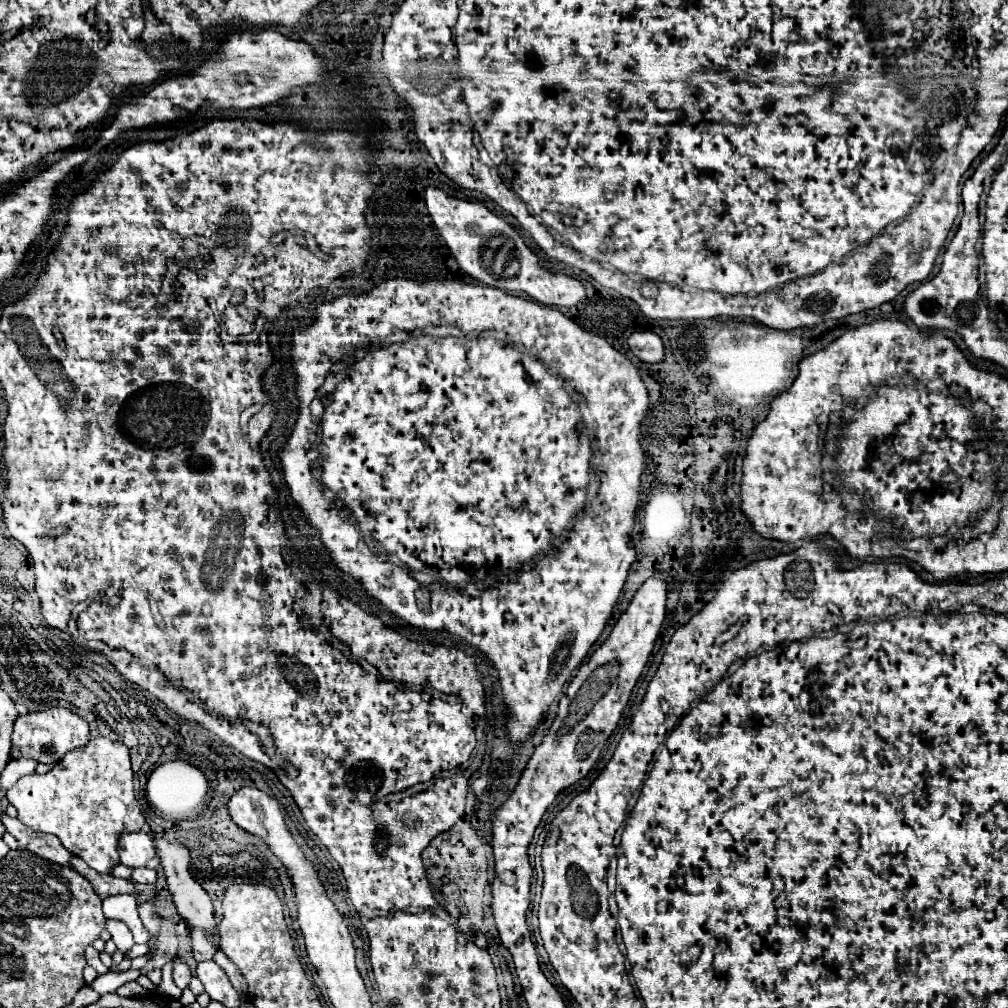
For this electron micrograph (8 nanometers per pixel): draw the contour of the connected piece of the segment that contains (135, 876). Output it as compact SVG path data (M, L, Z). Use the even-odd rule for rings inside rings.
M134 868L132 870L132 880L140 884L156 884L156 870L150 868Z

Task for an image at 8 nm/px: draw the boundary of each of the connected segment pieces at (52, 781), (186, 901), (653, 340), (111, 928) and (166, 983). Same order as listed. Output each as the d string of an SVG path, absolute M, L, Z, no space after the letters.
M92 738L84 748L72 750L46 774L28 774L22 776L12 790L8 790L10 804L18 810L18 820L30 826L36 832L54 834L60 838L64 848L78 858L82 858L90 868L96 872L108 874L112 866L120 864L118 858L118 838L124 830L142 830L146 824L140 806L134 796L132 786L132 768L130 768L130 754L122 742L114 742L110 738Z
M151 833L154 839L154 844L158 848L158 856L160 856L160 864L162 864L162 870L164 870L164 876L166 876L166 882L168 882L168 890L172 894L172 900L174 900L174 906L178 910L178 914L192 926L192 928L200 928L204 932L208 932L208 936L212 940L216 940L216 948L220 946L218 940L220 940L220 934L218 934L218 926L216 926L216 920L214 920L214 906L210 902L210 896L206 894L206 890L192 878L188 866L190 866L190 852L184 844L178 844L178 842L166 842L160 834Z
M634 332L634 334L630 334L628 346L630 346L630 352L636 358L640 358L642 362L648 362L648 364L662 362L662 358L664 358L662 338L656 336L654 332Z
M108 920L108 922L106 922L106 930L112 934L112 940L114 940L114 944L116 944L116 948L118 948L120 952L126 952L126 950L134 944L132 932L126 928L124 922Z
M171 960L162 967L162 979L158 985L158 990L161 996L179 1000L180 996L182 995L182 990L176 987L176 984L172 979L172 966L173 961Z

